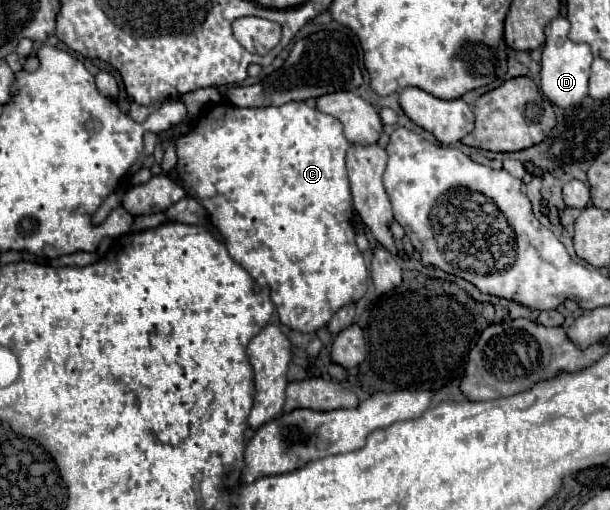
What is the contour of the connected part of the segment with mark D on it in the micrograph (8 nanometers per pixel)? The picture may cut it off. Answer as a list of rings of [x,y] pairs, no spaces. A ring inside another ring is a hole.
[[[557,16],[551,20],[545,28],[545,48],[543,48],[543,60],[541,60],[541,90],[543,94],[557,106],[571,106],[579,104],[587,96],[587,82],[591,74],[591,60],[593,54],[587,44],[577,44],[569,40],[569,20],[565,16]]]

